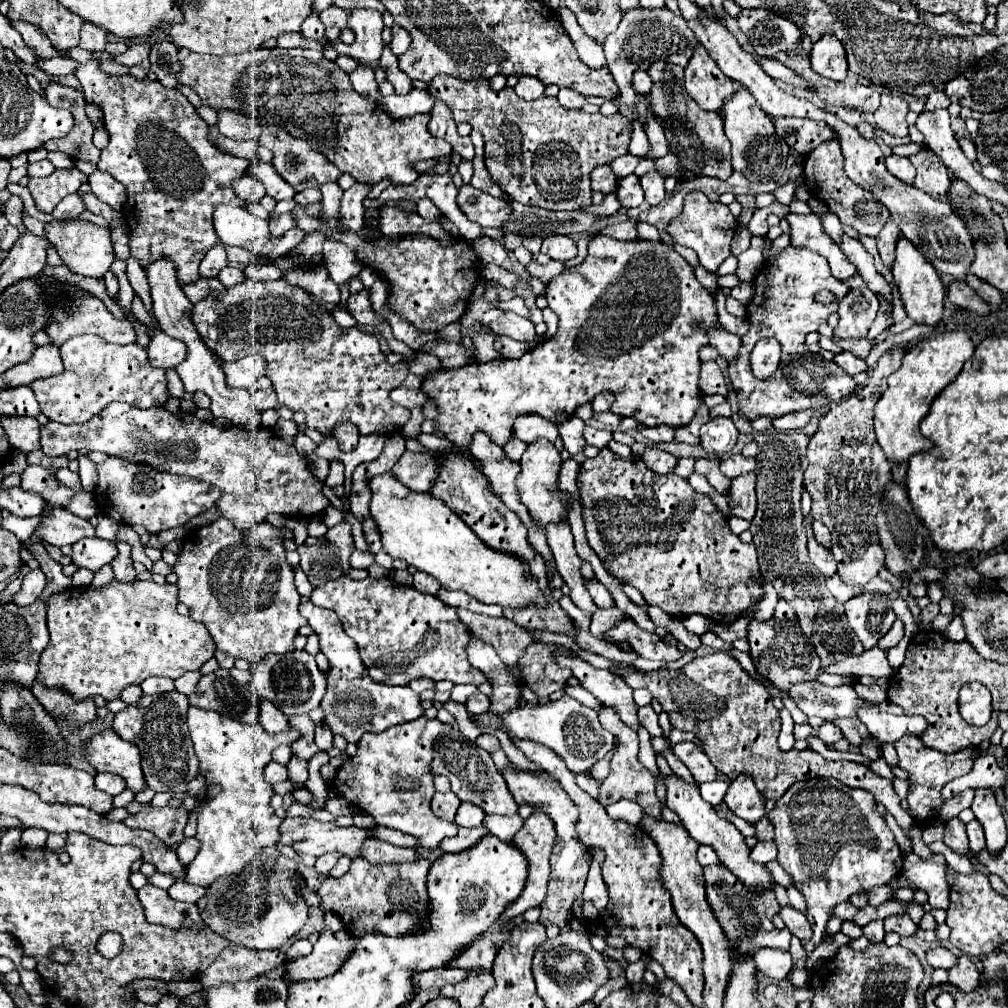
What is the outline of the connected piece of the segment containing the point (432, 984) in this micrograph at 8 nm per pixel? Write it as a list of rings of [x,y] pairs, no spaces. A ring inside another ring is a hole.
[[[441,967],[441,969],[413,973],[413,985],[415,989],[441,989],[447,983],[459,983],[463,977],[467,977],[467,971],[463,969]]]

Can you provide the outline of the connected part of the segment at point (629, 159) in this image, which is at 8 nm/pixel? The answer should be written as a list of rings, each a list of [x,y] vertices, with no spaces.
[[[623,155],[623,157],[617,157],[615,161],[609,163],[611,171],[621,179],[621,177],[627,177],[635,171],[635,167],[639,165],[641,157],[635,157],[635,155]]]

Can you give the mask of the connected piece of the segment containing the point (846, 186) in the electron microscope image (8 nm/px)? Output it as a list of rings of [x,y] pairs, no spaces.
[[[837,139],[825,141],[823,145],[817,145],[809,155],[803,159],[803,179],[805,187],[809,189],[811,197],[825,203],[843,225],[849,225],[859,231],[859,235],[877,237],[877,233],[883,229],[883,225],[889,219],[889,211],[885,205],[881,205],[871,193],[855,185],[843,171],[843,153]]]

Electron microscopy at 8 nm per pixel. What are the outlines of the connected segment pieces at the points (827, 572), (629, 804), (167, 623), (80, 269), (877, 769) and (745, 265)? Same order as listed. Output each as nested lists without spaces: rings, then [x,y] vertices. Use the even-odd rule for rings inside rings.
[[[805,525],[805,527],[807,527],[807,537],[809,537],[809,543],[807,543],[807,547],[809,547],[809,557],[811,557],[813,565],[815,565],[825,577],[831,577],[831,573],[837,573],[837,565],[835,565],[833,553],[827,551],[827,549],[823,549],[823,547],[815,541],[811,525]]]
[[[621,799],[617,803],[611,803],[607,807],[607,815],[611,819],[621,819],[621,821],[627,821],[631,825],[637,825],[641,821],[641,815],[643,815],[643,809],[635,803],[635,801],[627,801],[627,799]]]
[[[111,581],[103,589],[69,587],[57,593],[47,601],[47,629],[51,639],[39,663],[39,681],[43,681],[43,685],[67,689],[75,699],[101,695],[111,701],[119,699],[123,687],[139,685],[149,675],[177,679],[187,671],[199,671],[201,665],[213,657],[215,643],[203,623],[179,615],[175,607],[177,587],[169,583],[157,585],[155,581],[133,581],[123,585]]]
[[[55,221],[55,223],[45,225],[45,233],[51,245],[57,249],[63,263],[71,269],[71,273],[77,273],[83,277],[103,277],[115,259],[109,229],[97,227],[89,221],[73,221],[73,223]]]
[[[879,755],[879,759],[877,759],[877,761],[869,763],[869,769],[871,769],[873,773],[881,775],[881,777],[887,777],[887,779],[891,779],[891,777],[893,777],[893,773],[891,773],[891,769],[889,769],[889,765],[887,765],[887,761],[885,761],[885,757],[883,757],[883,755]]]
[[[755,235],[751,239],[751,247],[737,257],[739,259],[737,275],[741,281],[753,281],[759,275],[763,267],[763,245],[765,245],[765,235],[761,237]]]

